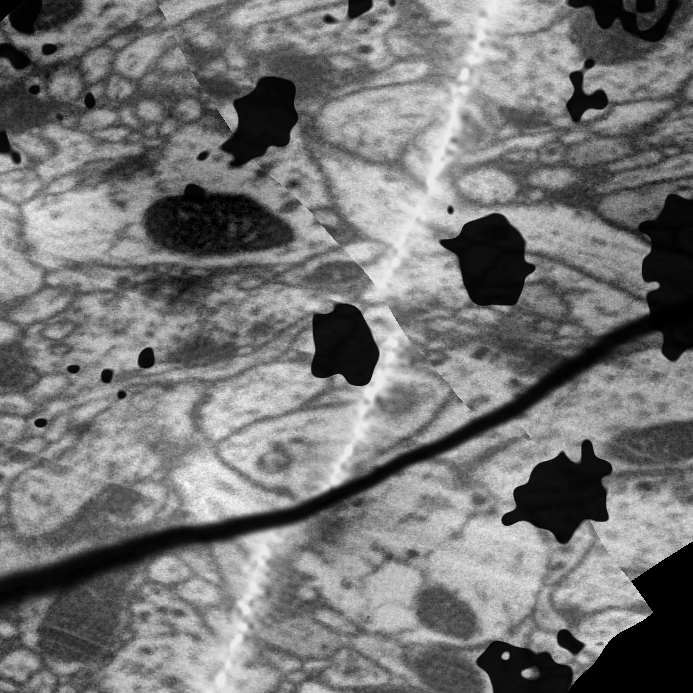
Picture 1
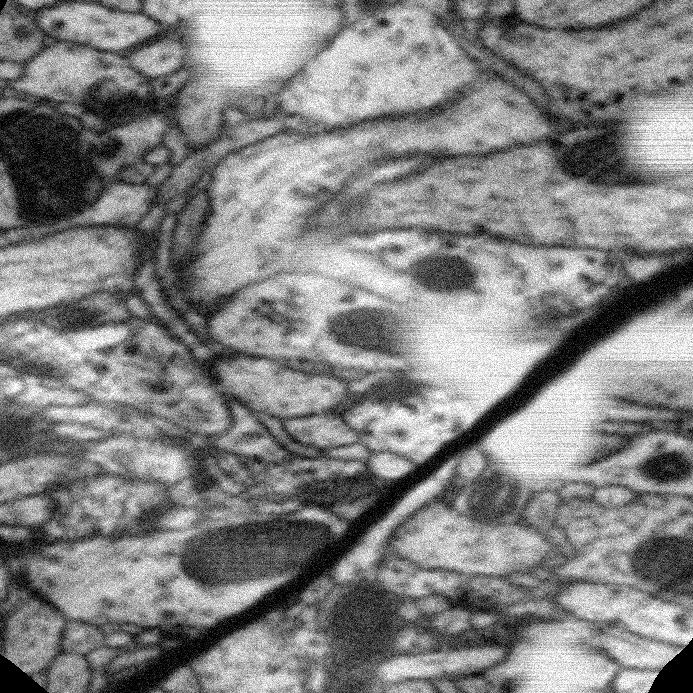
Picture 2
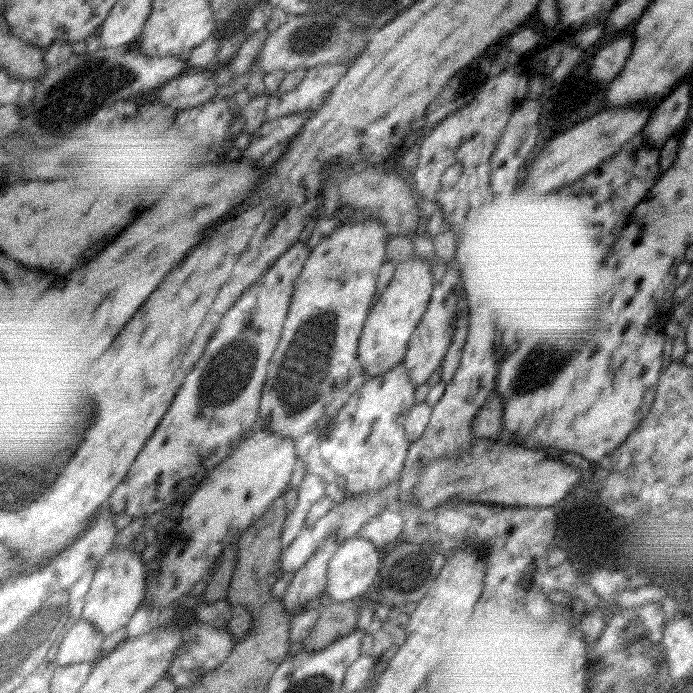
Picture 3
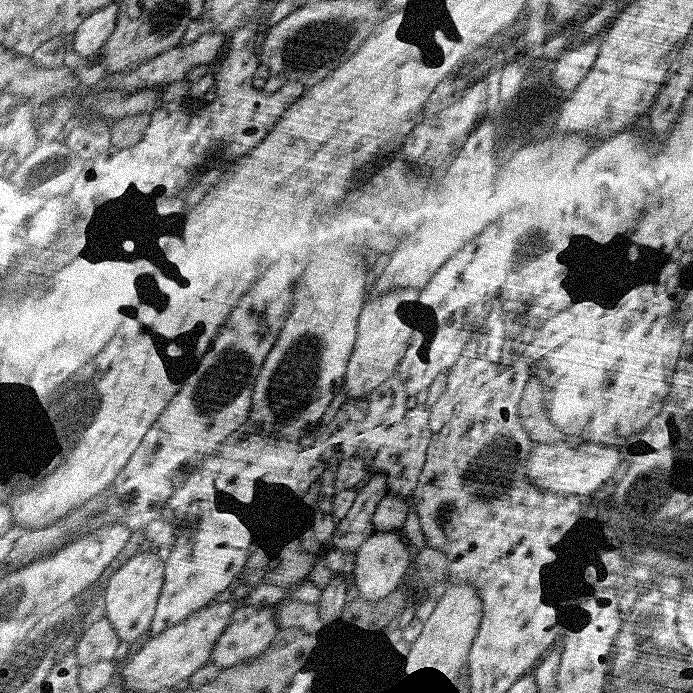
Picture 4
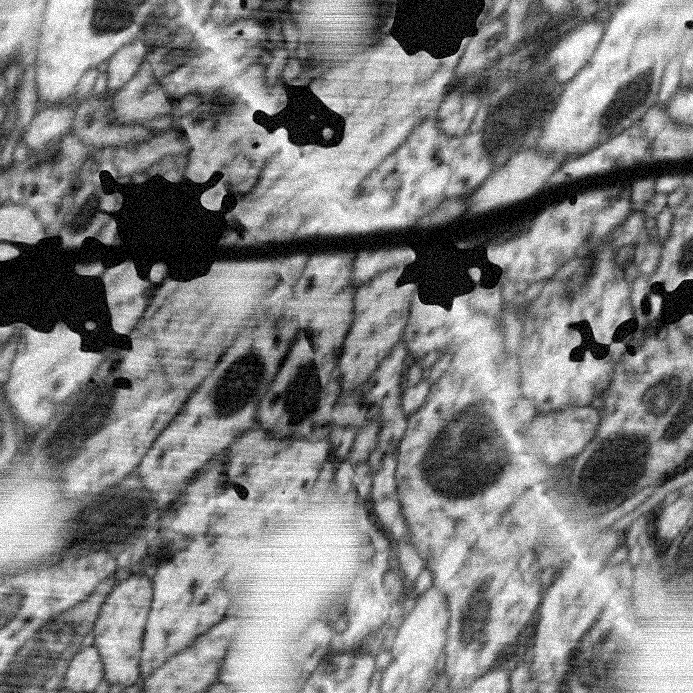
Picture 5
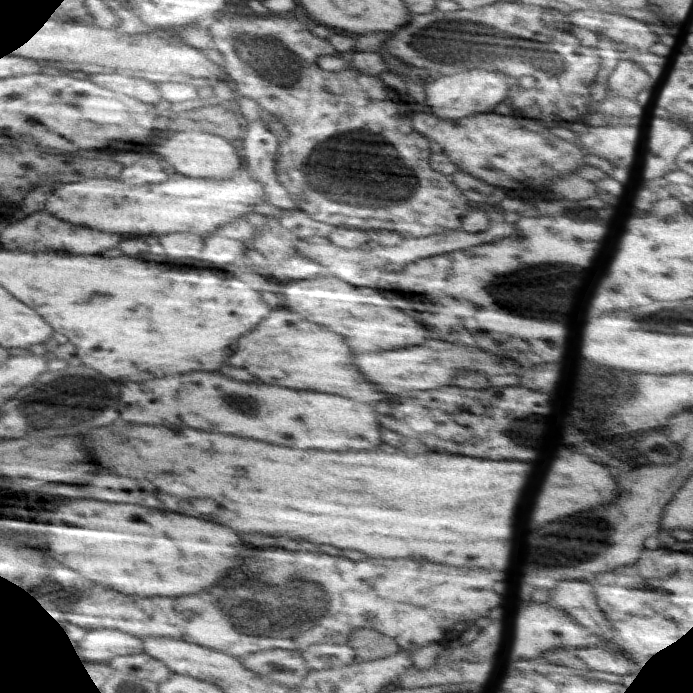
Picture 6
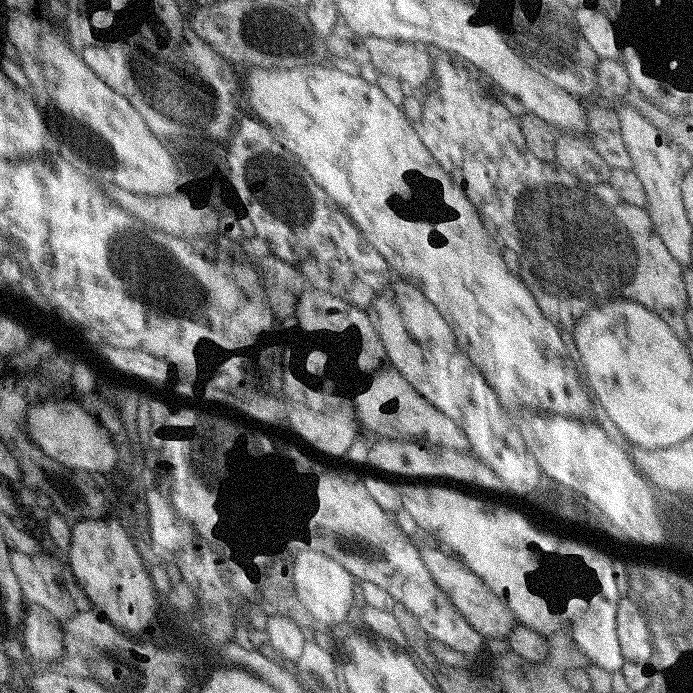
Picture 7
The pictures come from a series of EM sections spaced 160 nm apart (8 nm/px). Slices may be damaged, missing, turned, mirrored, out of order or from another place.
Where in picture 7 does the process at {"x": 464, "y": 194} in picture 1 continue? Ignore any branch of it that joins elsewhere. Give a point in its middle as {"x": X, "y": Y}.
{"x": 326, "y": 591}

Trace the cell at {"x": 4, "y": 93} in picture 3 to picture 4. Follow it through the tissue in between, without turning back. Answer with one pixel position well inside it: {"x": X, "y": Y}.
{"x": 11, "y": 135}

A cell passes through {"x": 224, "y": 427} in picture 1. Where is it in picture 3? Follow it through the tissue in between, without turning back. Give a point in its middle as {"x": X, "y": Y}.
{"x": 386, "y": 334}

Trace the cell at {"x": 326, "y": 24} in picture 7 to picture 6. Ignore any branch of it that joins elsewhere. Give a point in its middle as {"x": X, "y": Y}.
{"x": 576, "y": 598}

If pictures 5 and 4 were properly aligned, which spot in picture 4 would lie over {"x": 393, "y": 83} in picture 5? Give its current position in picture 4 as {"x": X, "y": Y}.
{"x": 379, "y": 95}

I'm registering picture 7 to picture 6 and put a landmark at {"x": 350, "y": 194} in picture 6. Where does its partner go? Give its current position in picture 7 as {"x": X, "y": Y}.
{"x": 252, "y": 443}

